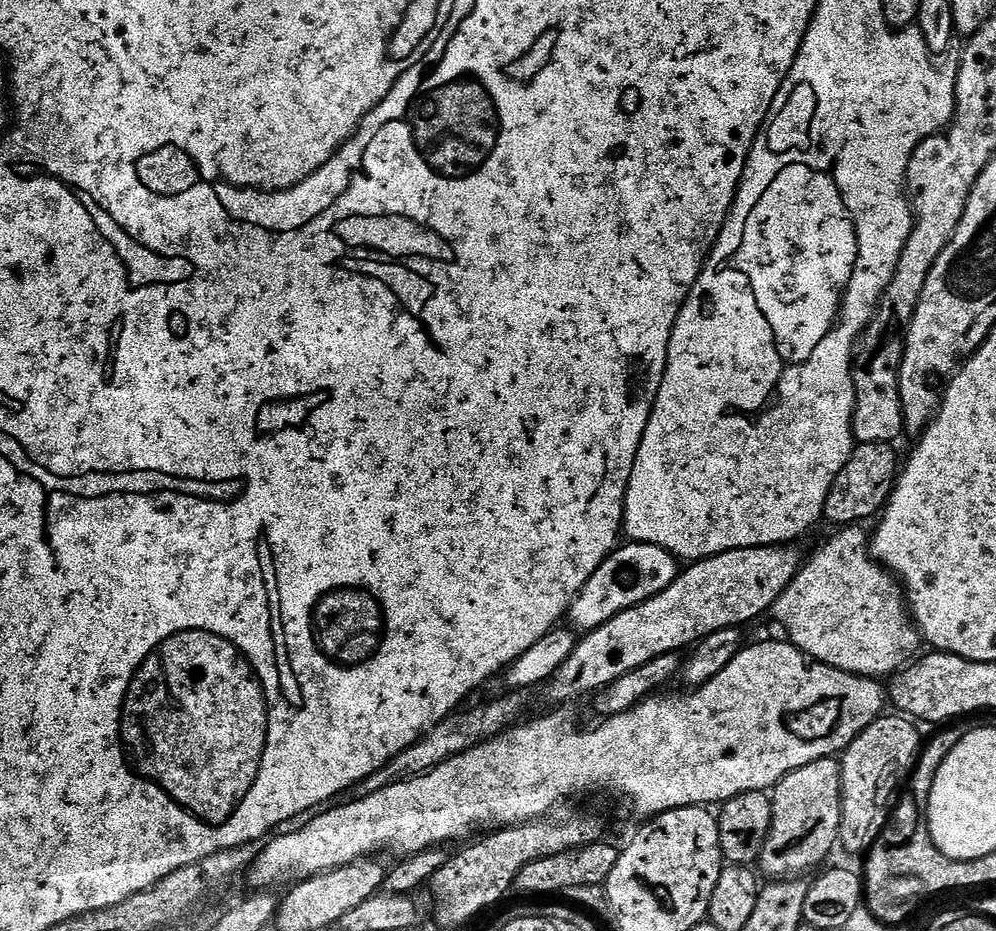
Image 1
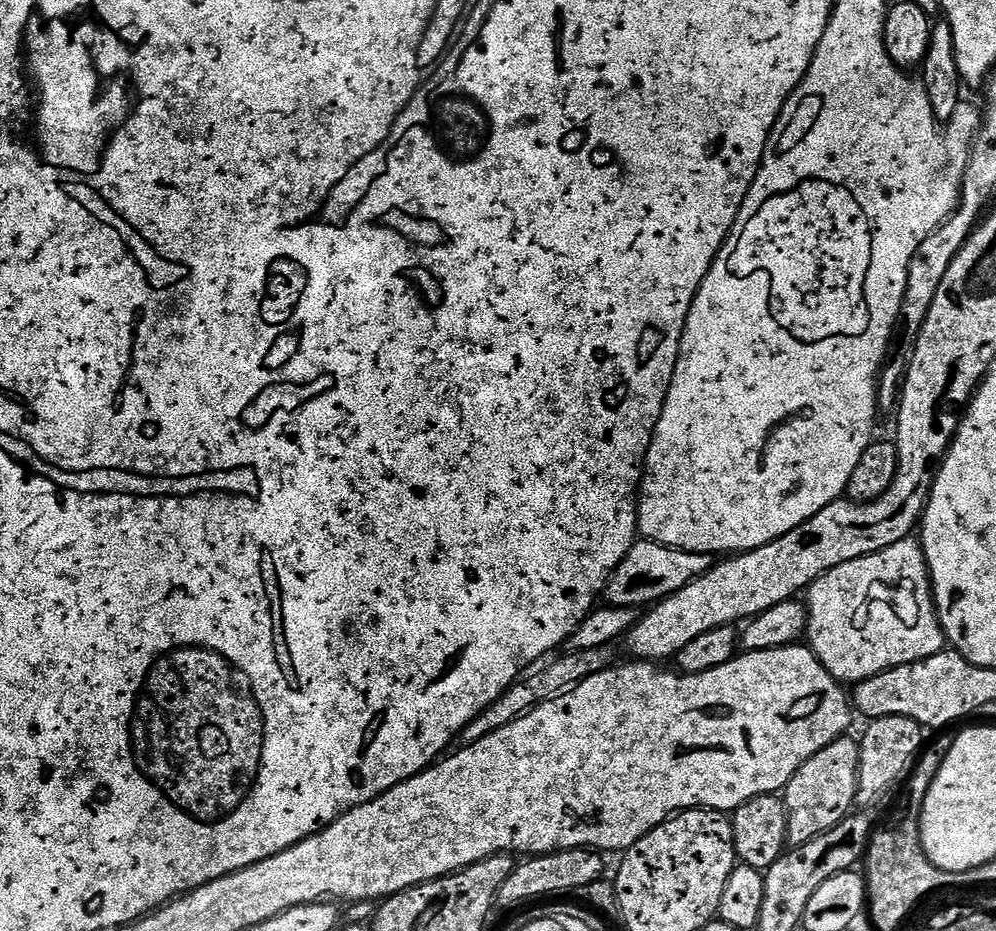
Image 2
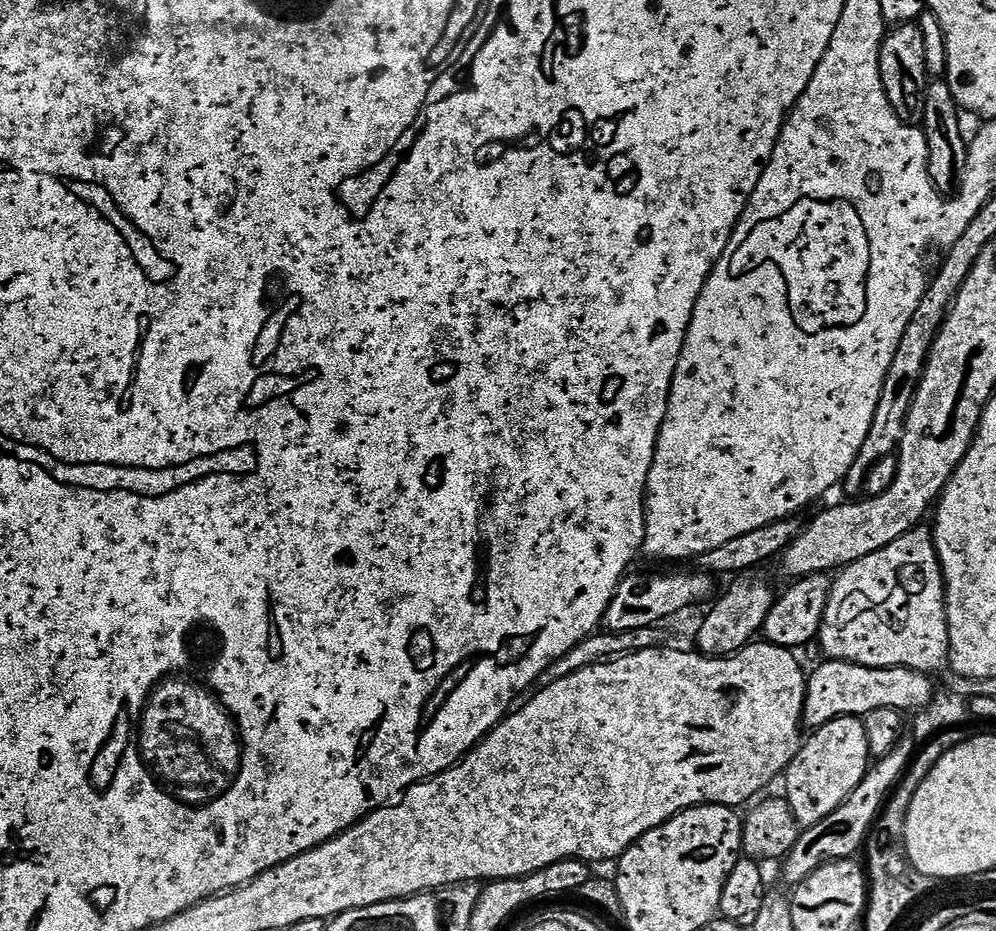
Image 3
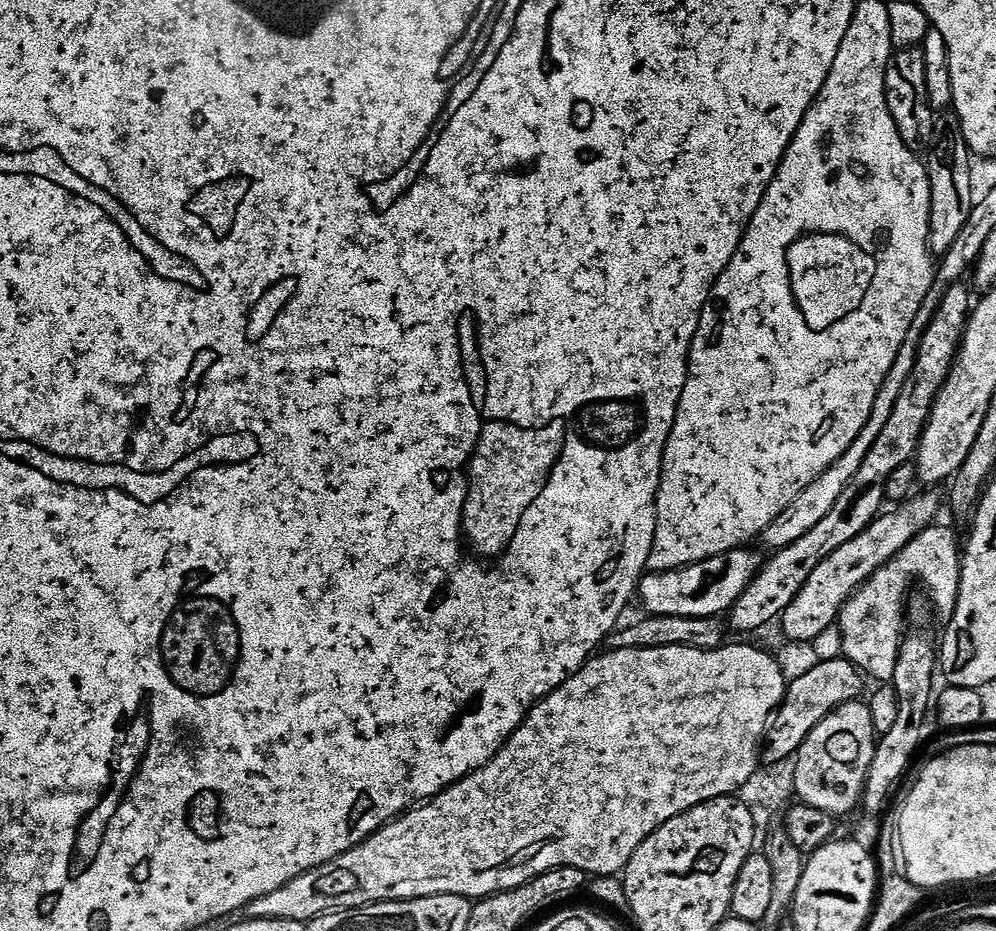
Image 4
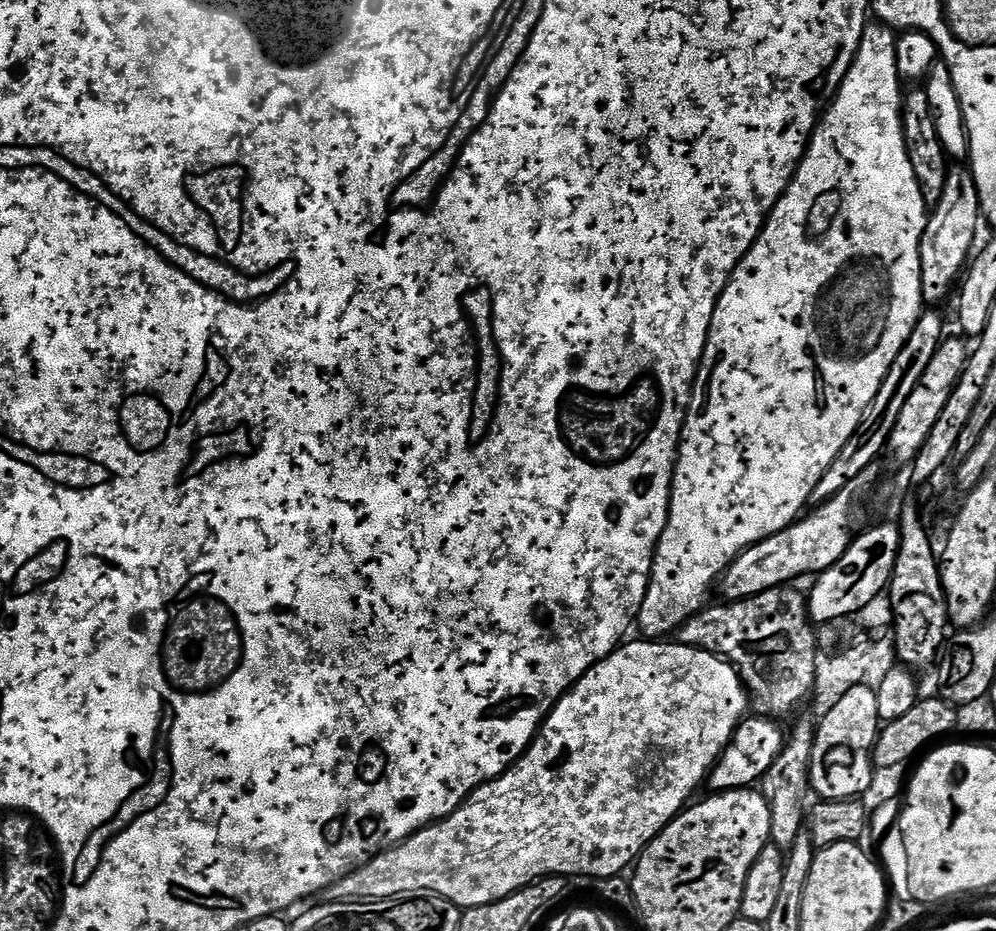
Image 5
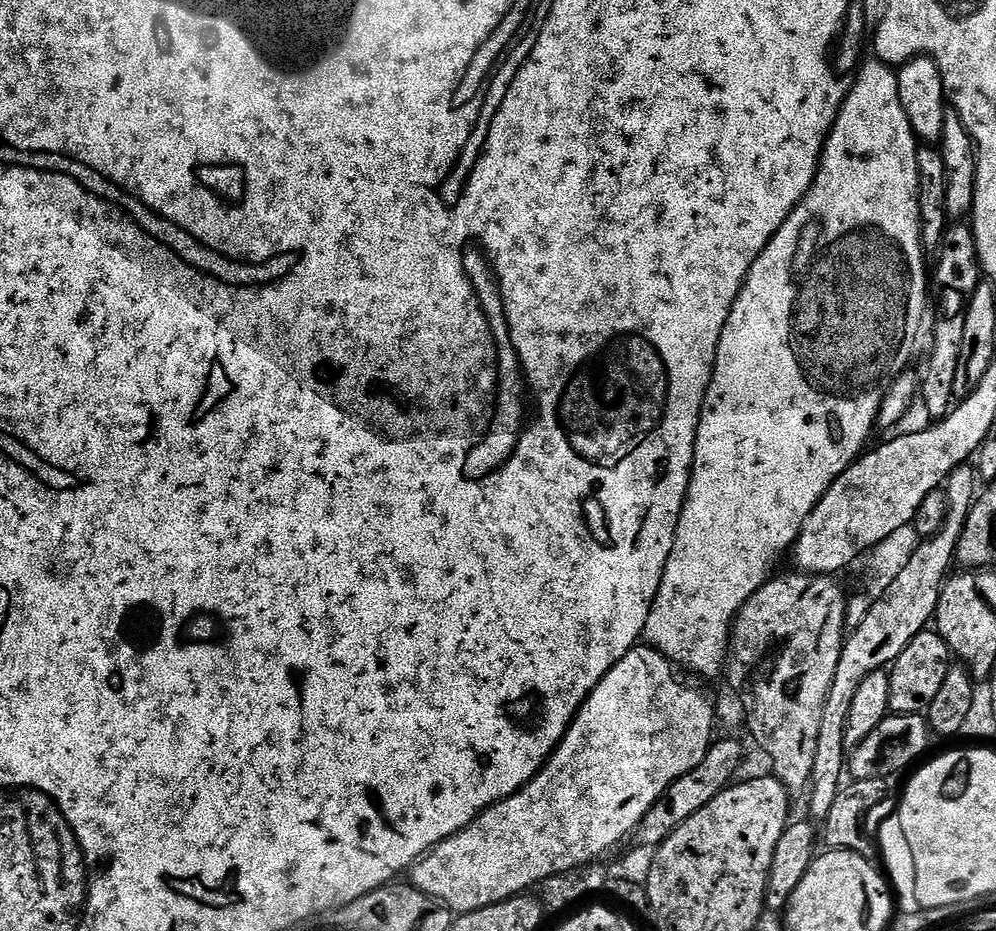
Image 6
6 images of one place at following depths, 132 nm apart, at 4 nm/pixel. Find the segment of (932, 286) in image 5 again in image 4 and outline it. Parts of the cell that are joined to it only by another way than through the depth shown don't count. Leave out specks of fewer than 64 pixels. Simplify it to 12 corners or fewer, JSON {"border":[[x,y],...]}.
{"border":[[936,117],[928,247],[948,253],[976,201],[960,117]]}

